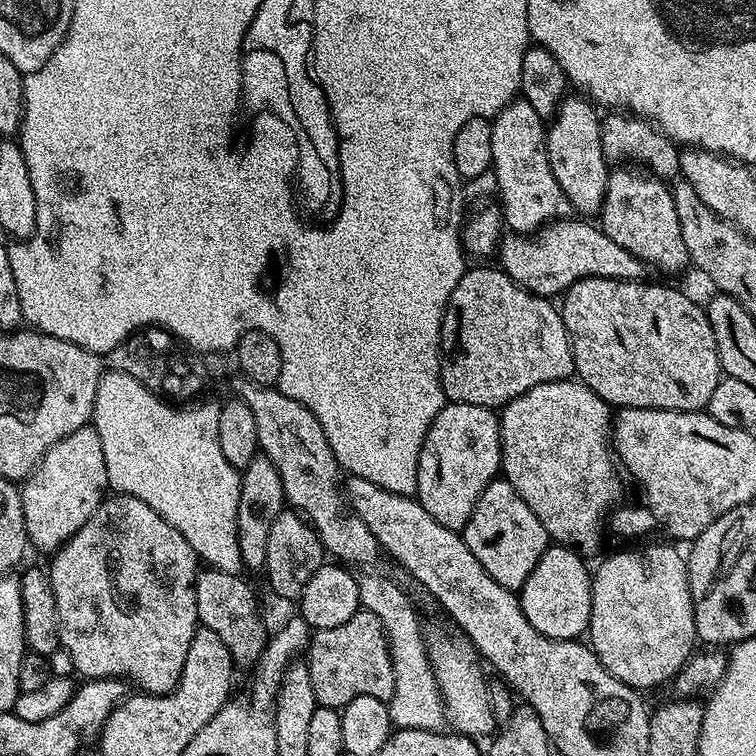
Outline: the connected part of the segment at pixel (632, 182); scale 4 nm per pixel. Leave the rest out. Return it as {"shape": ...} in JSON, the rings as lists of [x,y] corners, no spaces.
{"shape":[[[620,166],[609,171],[606,198],[598,217],[599,227],[603,228],[606,238],[618,242],[622,250],[630,250],[634,258],[638,258],[649,269],[657,268],[660,272],[680,272],[689,267],[686,241],[682,238],[682,226],[678,223],[678,210],[672,197],[671,187],[655,175],[644,172],[631,172],[631,167]]]}

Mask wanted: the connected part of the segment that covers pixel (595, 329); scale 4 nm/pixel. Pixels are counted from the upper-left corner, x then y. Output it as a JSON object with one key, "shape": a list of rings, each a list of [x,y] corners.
{"shape":[[[588,276],[563,293],[560,317],[572,343],[575,375],[617,409],[707,409],[722,375],[708,313],[686,293],[648,283]]]}

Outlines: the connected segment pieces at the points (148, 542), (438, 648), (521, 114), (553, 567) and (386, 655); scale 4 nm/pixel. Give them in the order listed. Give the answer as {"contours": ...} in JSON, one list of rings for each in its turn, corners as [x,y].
{"contours":[[[[112,494],[100,503],[98,510],[94,510],[94,514],[88,519],[86,526],[82,526],[82,530],[75,532],[64,545],[56,549],[51,560],[52,568],[49,567],[47,573],[54,590],[54,602],[58,602],[60,647],[70,650],[70,658],[74,658],[74,666],[81,677],[84,675],[84,678],[88,680],[123,680],[129,685],[137,684],[140,687],[137,689],[141,693],[150,696],[164,696],[182,683],[185,679],[184,667],[190,663],[188,651],[200,624],[198,606],[196,605],[198,558],[194,554],[190,542],[186,542],[186,538],[182,538],[182,534],[178,534],[178,530],[174,530],[174,526],[170,526],[170,522],[166,522],[154,510],[150,510],[150,506],[146,506],[146,502],[142,502],[138,498]]],[[[463,635],[440,636],[437,640],[427,641],[428,657],[432,669],[436,672],[436,681],[444,699],[444,710],[449,725],[453,724],[455,731],[462,736],[481,738],[491,737],[497,731],[498,725],[490,710],[488,697],[488,680],[484,676],[481,657],[476,647]]],[[[523,98],[510,101],[491,121],[490,130],[490,165],[491,175],[496,175],[496,188],[500,191],[499,207],[503,219],[513,233],[531,234],[545,224],[573,215],[554,170],[550,170],[548,157],[548,137],[546,120]]],[[[549,546],[542,558],[538,558],[534,570],[530,570],[530,578],[518,589],[522,614],[526,614],[526,622],[538,634],[555,640],[574,640],[587,633],[592,613],[593,573],[590,568],[588,572],[584,560],[575,548]]],[[[361,610],[354,618],[342,622],[342,626],[313,631],[306,649],[306,663],[319,707],[342,710],[354,698],[369,696],[387,702],[394,694],[394,662],[378,614]]]]}

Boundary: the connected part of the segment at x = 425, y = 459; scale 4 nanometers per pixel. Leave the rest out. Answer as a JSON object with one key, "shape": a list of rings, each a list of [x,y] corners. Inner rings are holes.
{"shape":[[[445,403],[424,439],[418,462],[416,496],[442,526],[460,532],[466,526],[482,490],[497,479],[500,467],[500,418],[491,408]]]}

